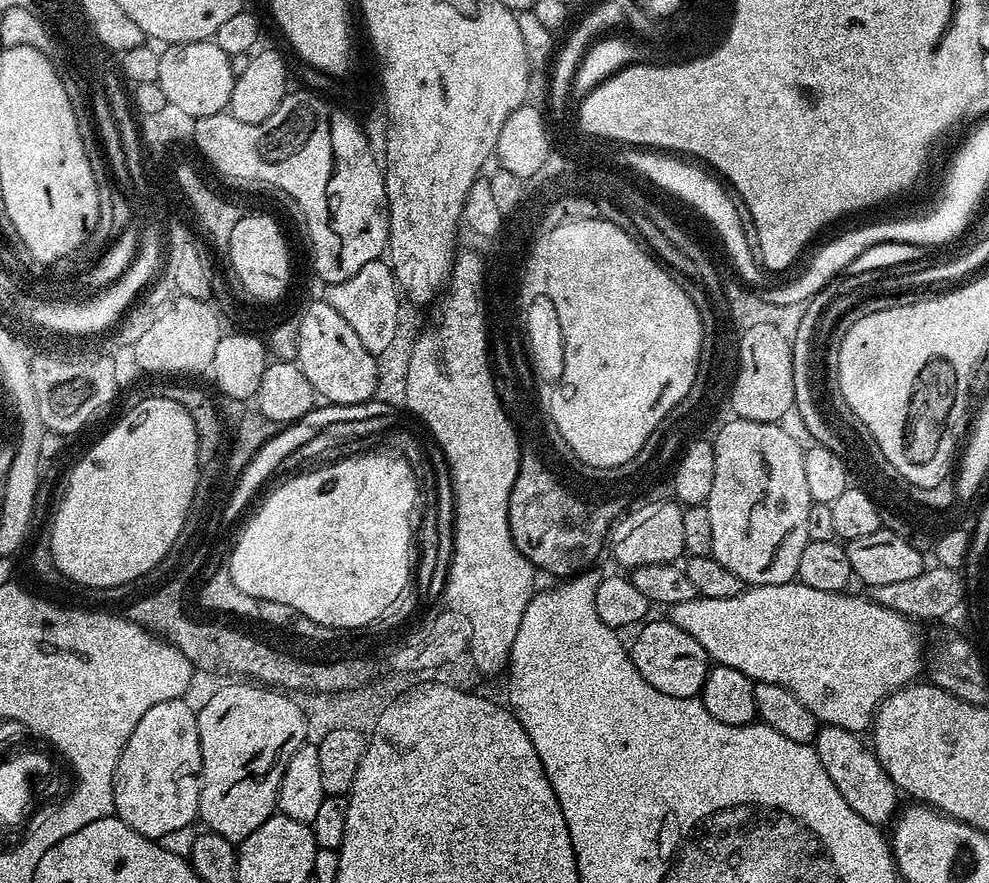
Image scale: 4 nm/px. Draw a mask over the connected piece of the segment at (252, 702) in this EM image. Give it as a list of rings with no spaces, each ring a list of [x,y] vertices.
[[[228,682],[225,688],[220,688],[204,705],[199,705],[196,713],[198,722],[198,742],[202,750],[202,774],[200,775],[200,811],[198,813],[199,823],[204,823],[203,827],[209,832],[221,835],[222,838],[233,842],[243,842],[262,822],[266,822],[277,811],[276,795],[282,782],[282,774],[286,770],[286,762],[299,748],[304,745],[308,738],[308,723],[304,717],[303,707],[299,703],[295,704],[291,695],[285,694],[280,690],[273,690],[268,686],[261,686],[256,682]]]

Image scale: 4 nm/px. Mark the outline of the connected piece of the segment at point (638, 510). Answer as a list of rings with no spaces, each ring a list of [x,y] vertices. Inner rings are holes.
[[[657,499],[651,504],[633,507],[612,526],[610,533],[610,552],[624,570],[638,567],[670,564],[685,555],[682,514],[684,508],[675,499]]]

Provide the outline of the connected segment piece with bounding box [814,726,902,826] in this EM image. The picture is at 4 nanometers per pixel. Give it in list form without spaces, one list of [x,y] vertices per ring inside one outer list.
[[[824,726],[816,733],[814,747],[826,774],[830,774],[830,782],[838,786],[838,794],[846,798],[850,810],[854,810],[858,818],[866,818],[866,822],[871,824],[891,825],[901,807],[901,793],[894,781],[886,774],[886,770],[882,770],[876,753],[865,741],[863,744],[860,740],[863,739],[850,730],[842,730],[838,726]]]

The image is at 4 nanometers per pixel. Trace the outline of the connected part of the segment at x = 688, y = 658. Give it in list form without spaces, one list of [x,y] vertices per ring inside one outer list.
[[[671,619],[651,620],[639,625],[640,633],[636,641],[630,644],[630,655],[638,674],[642,674],[642,678],[650,682],[654,690],[662,690],[662,694],[670,694],[670,698],[699,697],[710,667],[706,650],[702,650],[702,646],[698,646],[698,642],[690,638],[686,630],[674,626]]]

